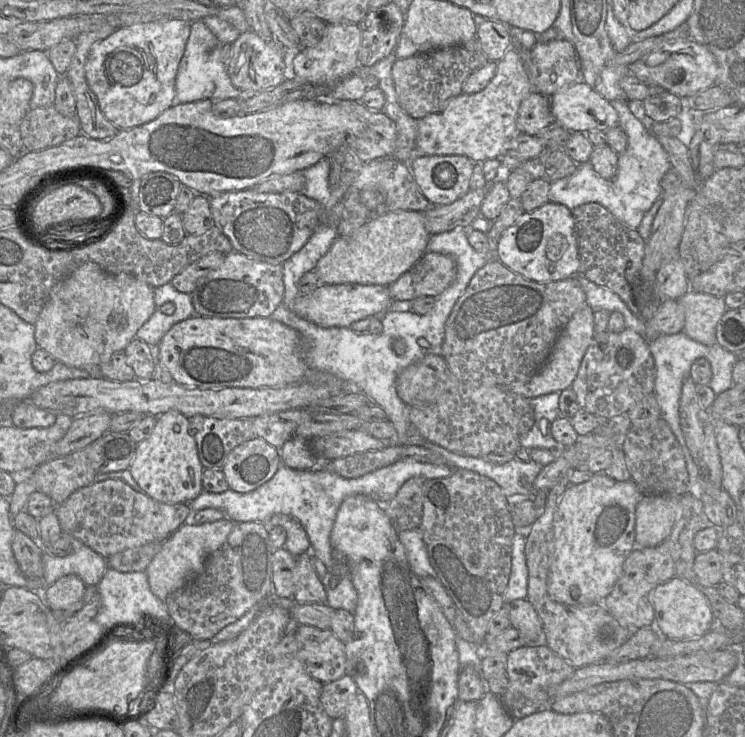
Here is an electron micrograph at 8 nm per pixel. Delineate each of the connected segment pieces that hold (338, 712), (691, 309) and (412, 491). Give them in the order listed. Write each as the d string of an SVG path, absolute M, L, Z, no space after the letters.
M348 674L323 684L320 701L326 714L333 720L344 717L347 707L358 693L357 686Z
M689 290L677 301L685 314L682 332L707 346L717 343L716 328L727 310L724 298Z
M413 477L398 490L395 497L383 505L398 532L419 528L423 513L423 487L425 478Z

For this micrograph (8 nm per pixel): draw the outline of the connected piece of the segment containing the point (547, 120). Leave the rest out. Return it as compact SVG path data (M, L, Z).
M533 91L520 104L516 125L522 134L538 135L542 130L555 124L551 112L551 100Z

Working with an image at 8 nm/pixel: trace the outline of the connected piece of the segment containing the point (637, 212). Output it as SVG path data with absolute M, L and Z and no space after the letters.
M625 100L609 102L618 114L618 126L627 135L627 147L619 154L616 176L607 180L595 172L590 162L578 164L570 176L550 182L549 201L563 204L571 211L586 203L598 203L625 225L637 229L644 215L662 195L661 181L672 165L657 137L632 114L628 103Z

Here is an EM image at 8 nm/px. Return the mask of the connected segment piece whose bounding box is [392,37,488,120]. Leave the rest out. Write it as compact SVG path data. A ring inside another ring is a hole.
M477 37L462 45L397 59L392 66L392 79L399 104L408 115L417 120L441 112L450 100L462 94L466 79L487 62Z

